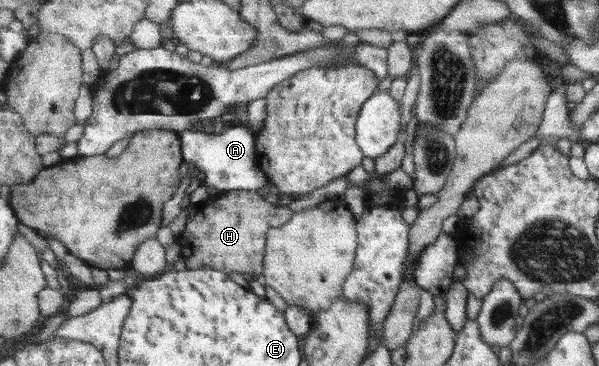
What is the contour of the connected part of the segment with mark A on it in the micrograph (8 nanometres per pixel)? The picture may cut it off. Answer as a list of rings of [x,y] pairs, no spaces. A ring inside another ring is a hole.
[[[231,126],[220,133],[202,131],[181,132],[183,157],[187,164],[192,163],[197,171],[205,174],[205,186],[220,191],[262,191],[271,187],[266,173],[258,165],[257,133],[245,126]]]

